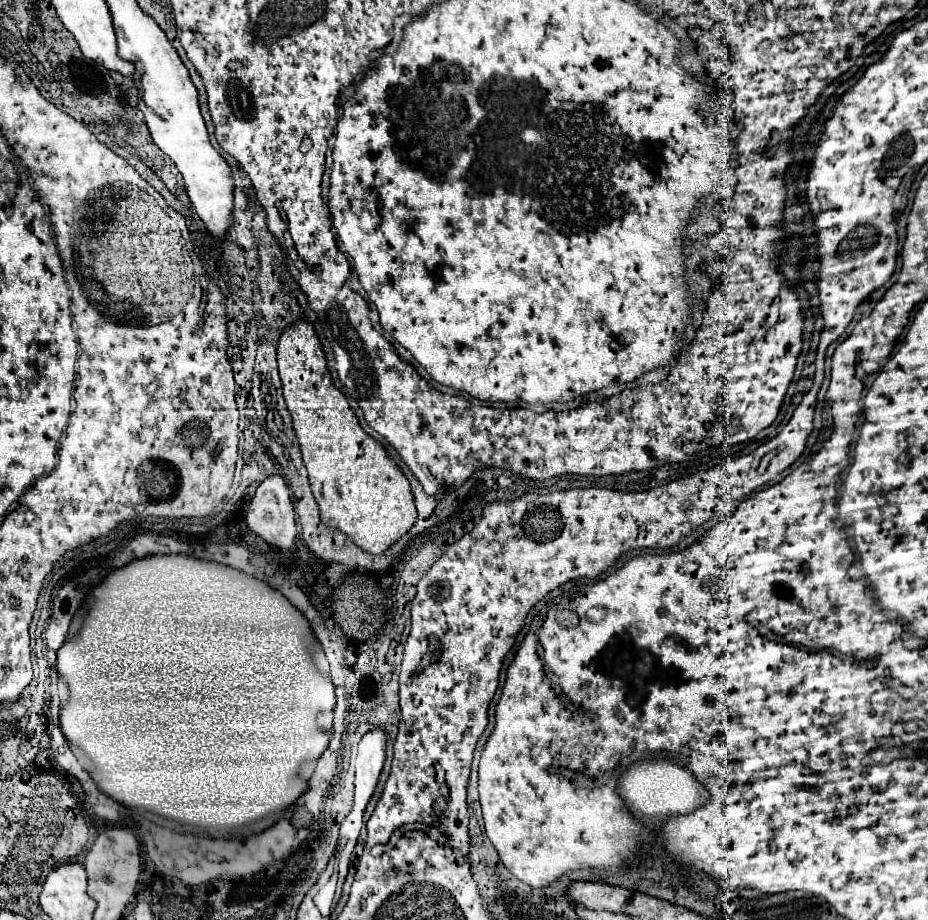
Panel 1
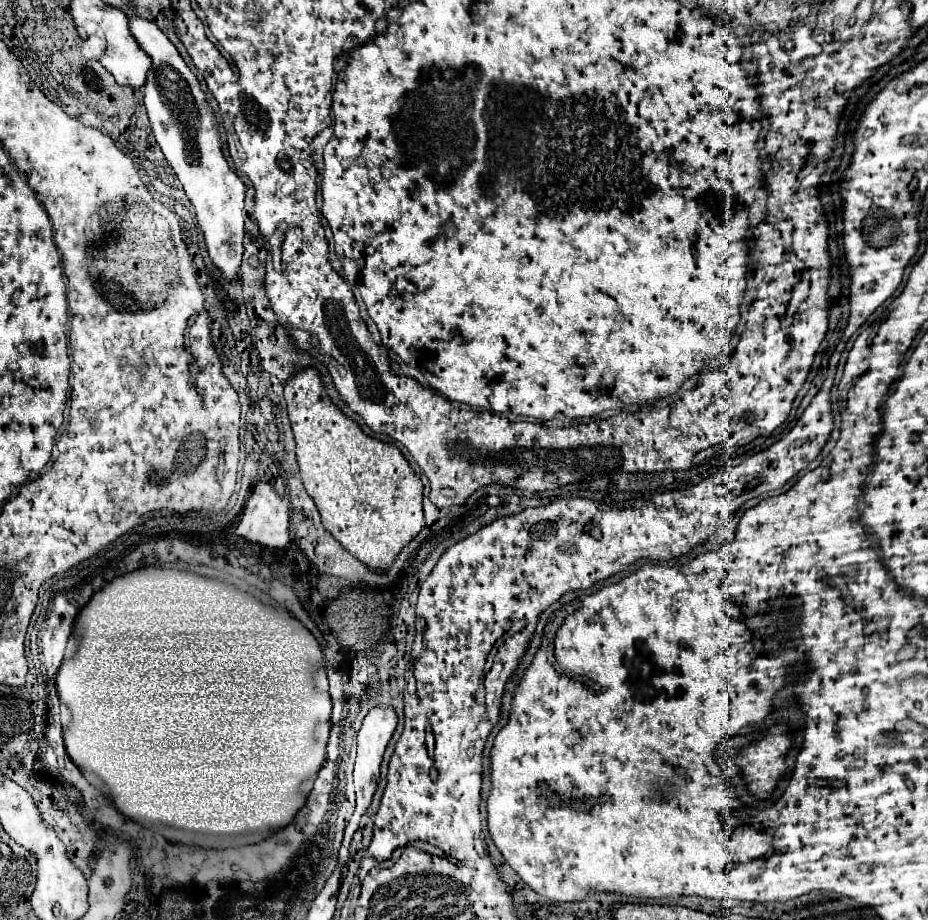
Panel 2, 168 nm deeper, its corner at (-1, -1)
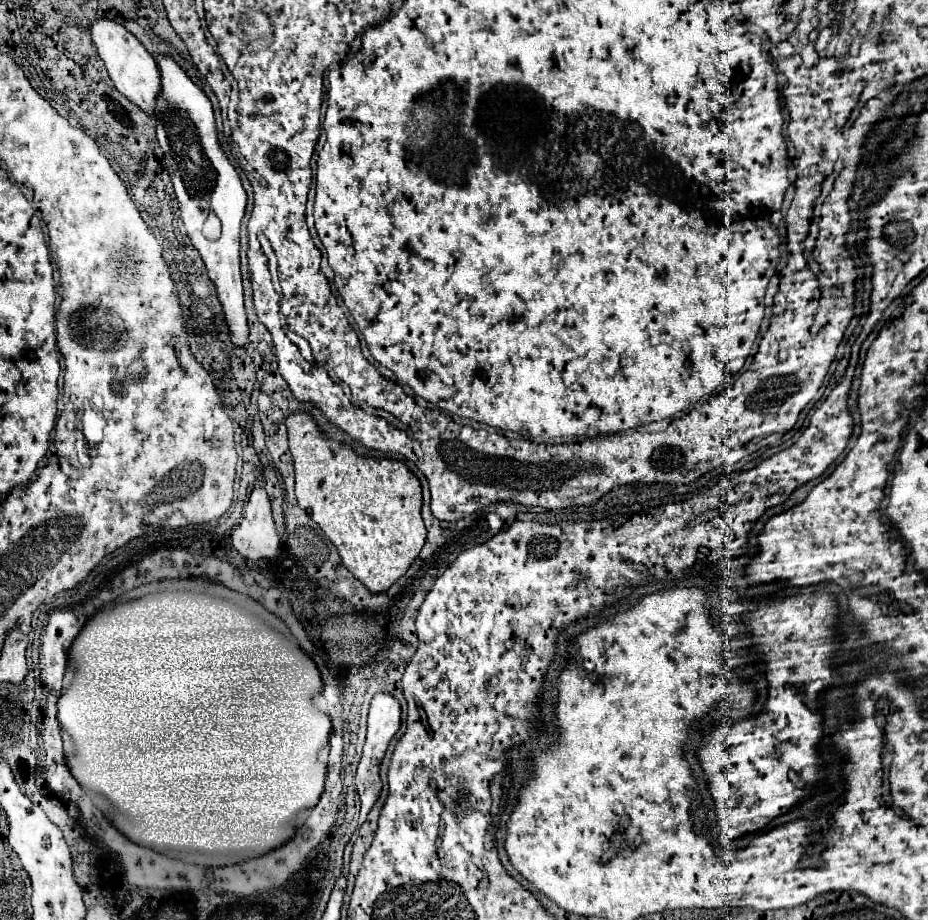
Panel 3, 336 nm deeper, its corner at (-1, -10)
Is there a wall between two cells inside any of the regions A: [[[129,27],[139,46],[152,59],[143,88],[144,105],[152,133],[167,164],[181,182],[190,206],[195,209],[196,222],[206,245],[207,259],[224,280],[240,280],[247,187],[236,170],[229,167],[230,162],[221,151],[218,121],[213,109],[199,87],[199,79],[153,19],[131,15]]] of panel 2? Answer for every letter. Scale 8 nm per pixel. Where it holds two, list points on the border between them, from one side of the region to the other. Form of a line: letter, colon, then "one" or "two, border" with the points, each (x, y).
A: one

